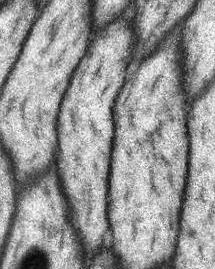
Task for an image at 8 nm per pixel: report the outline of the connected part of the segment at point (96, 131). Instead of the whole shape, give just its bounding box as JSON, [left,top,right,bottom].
[56,18,135,253]

